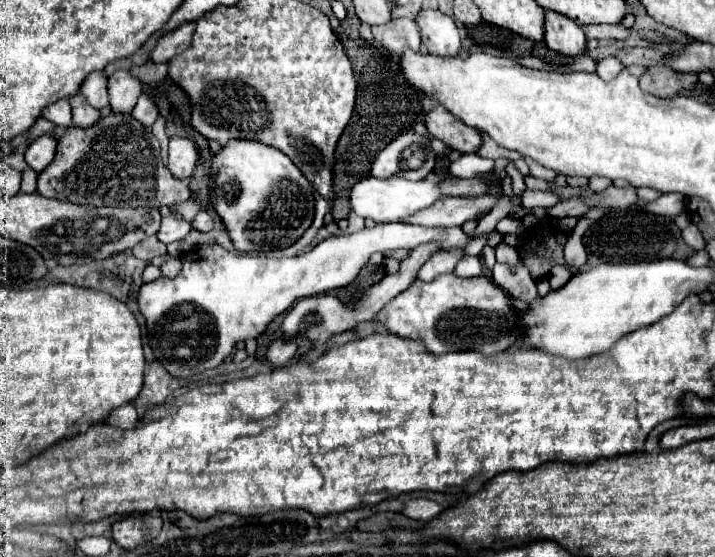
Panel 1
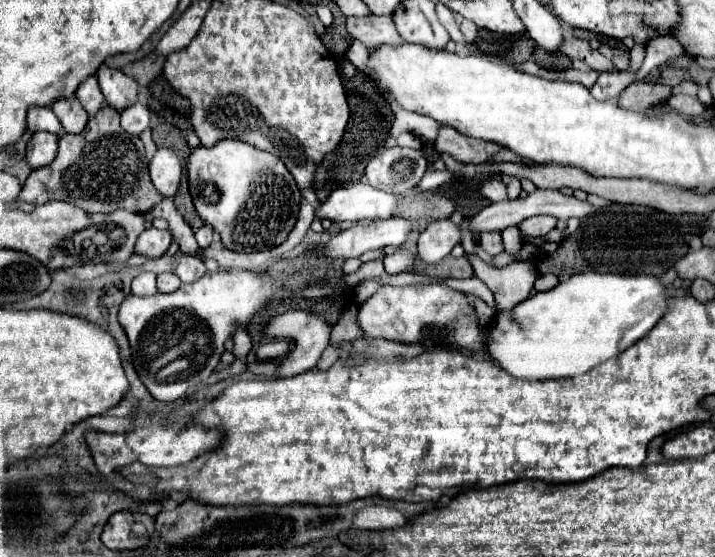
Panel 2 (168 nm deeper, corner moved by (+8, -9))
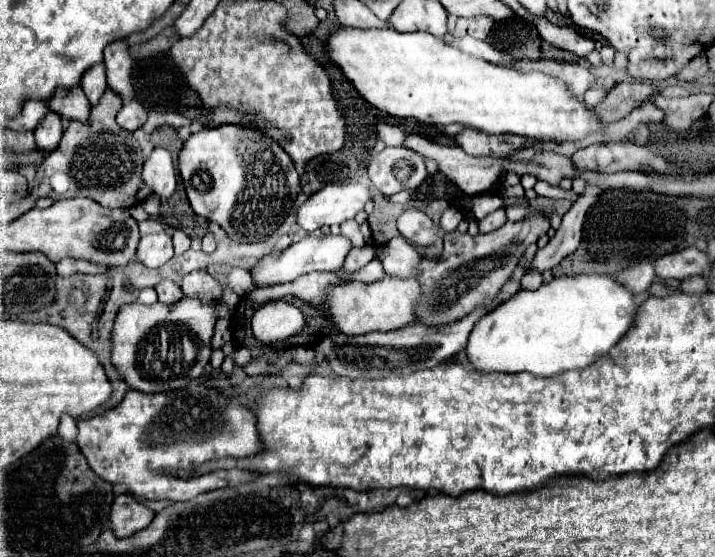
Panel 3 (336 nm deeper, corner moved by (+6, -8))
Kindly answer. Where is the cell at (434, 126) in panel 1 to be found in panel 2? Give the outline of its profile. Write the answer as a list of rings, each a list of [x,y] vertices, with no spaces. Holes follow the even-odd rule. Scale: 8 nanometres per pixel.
[[[441,127],[439,135],[435,139],[435,149],[439,153],[449,153],[461,163],[485,163],[489,161],[501,147],[497,143],[473,139],[467,135],[461,135],[455,129]]]

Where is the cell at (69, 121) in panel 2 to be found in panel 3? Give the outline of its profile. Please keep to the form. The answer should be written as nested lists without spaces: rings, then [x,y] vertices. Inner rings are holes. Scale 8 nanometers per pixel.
[[[77,86],[75,90],[55,90],[53,98],[49,100],[49,108],[65,122],[87,122],[91,112],[91,104],[87,102],[87,96],[83,94],[81,86]]]

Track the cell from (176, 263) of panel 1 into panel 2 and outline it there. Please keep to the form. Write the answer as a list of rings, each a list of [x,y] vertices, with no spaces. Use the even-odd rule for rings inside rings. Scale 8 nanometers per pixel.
[[[161,273],[157,275],[157,291],[159,293],[173,293],[181,285],[179,277],[175,273]]]

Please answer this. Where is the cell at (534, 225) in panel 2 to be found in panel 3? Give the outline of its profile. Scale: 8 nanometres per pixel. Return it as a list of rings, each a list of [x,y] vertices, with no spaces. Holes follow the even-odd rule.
[[[531,212],[521,222],[507,222],[499,230],[491,234],[479,234],[477,238],[449,232],[443,242],[441,258],[423,260],[421,264],[419,280],[423,282],[423,302],[419,302],[419,322],[427,322],[429,326],[455,322],[463,318],[463,314],[469,314],[475,306],[491,302],[499,294],[501,286],[509,280],[525,248],[545,236],[549,228],[551,224],[545,214]]]

